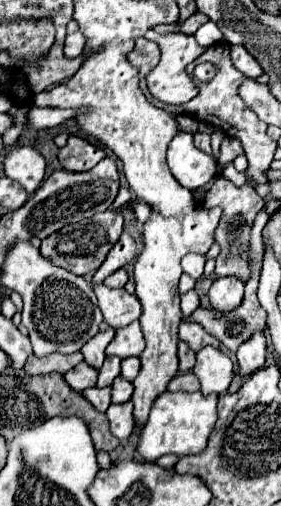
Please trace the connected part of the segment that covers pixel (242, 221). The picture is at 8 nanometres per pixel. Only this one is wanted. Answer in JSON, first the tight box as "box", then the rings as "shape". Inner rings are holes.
{"box":[202,175,264,281],"shape":[[[218,175],[212,183],[212,187],[208,189],[202,207],[222,207],[222,217],[220,223],[216,227],[216,243],[220,245],[220,255],[216,257],[216,269],[214,275],[216,277],[224,277],[224,275],[234,275],[240,281],[248,281],[252,275],[252,261],[250,261],[250,231],[252,231],[252,223],[256,219],[256,215],[260,213],[260,209],[264,207],[264,199],[256,193],[254,185],[244,183],[242,187],[236,187],[230,179],[226,179],[224,175]]]}

